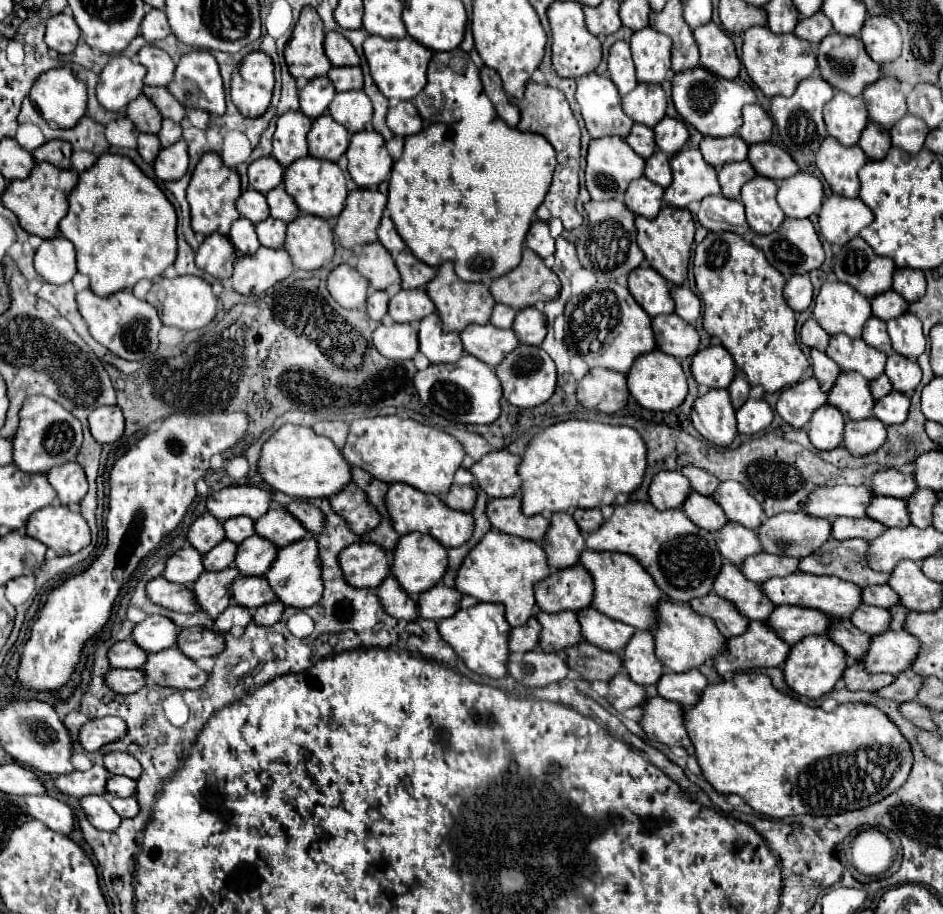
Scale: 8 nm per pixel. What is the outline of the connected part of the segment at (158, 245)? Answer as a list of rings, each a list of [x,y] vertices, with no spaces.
[[[100,155],[96,163],[82,171],[76,187],[68,195],[68,213],[60,221],[60,233],[72,241],[76,249],[76,267],[82,275],[90,277],[90,289],[108,297],[120,289],[132,289],[140,279],[156,281],[162,271],[176,259],[176,211],[160,187],[146,177],[128,157],[124,155]]]

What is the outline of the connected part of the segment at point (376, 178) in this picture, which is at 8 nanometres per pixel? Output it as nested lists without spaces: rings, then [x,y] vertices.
[[[360,131],[352,135],[348,151],[348,173],[360,189],[380,185],[392,169],[392,157],[386,151],[384,139],[376,131]]]

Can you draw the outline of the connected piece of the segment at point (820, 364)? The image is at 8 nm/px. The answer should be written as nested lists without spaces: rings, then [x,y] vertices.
[[[812,351],[810,357],[812,357],[812,367],[814,367],[814,377],[818,379],[822,391],[830,391],[836,377],[840,375],[840,367],[822,351]]]

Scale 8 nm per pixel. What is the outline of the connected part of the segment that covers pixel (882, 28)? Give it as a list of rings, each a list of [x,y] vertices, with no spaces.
[[[870,15],[860,31],[860,39],[868,55],[876,63],[894,61],[902,49],[900,29],[890,17],[872,17]]]

